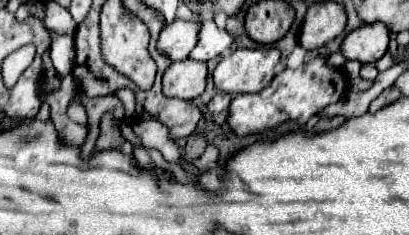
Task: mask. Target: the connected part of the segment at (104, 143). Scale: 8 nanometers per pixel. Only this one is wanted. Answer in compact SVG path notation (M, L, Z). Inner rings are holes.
M104 115L102 123L100 123L100 137L98 137L98 141L96 141L96 149L92 151L92 155L100 153L100 151L104 151L104 149L120 151L120 153L128 155L128 157L138 165L138 161L136 161L136 157L134 157L134 147L132 147L132 143L128 143L128 141L122 137L122 133L120 133L118 127L116 127L116 121L114 121L110 115Z

